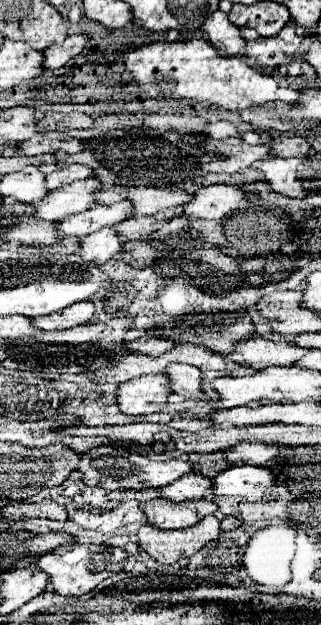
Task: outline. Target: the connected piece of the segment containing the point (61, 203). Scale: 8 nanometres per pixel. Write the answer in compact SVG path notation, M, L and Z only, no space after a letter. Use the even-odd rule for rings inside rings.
M89 177L65 187L59 187L57 191L51 191L45 201L39 201L33 205L33 215L47 221L67 219L71 215L83 213L97 205L97 193L101 191L101 181L97 177Z

